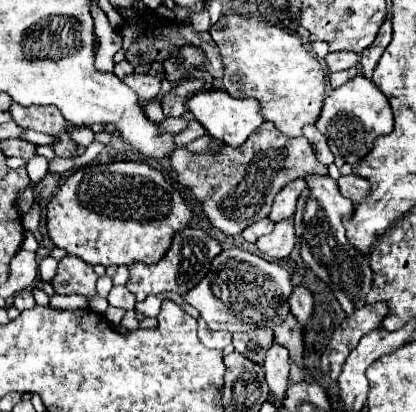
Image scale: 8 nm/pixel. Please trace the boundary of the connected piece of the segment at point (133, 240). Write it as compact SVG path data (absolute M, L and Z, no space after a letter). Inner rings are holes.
M132 161L92 165L74 171L46 205L46 227L52 243L60 249L66 249L70 255L80 257L88 265L104 267L130 265L134 261L148 265L156 263L164 257L164 251L168 251L174 233L188 227L190 219L192 213L186 207L182 195L164 179L164 175L146 163Z

